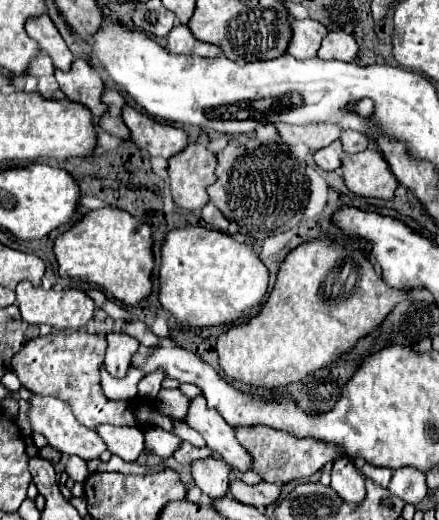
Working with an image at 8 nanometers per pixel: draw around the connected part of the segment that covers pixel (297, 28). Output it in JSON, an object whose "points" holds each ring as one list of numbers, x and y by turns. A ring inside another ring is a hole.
{"points":[[304,18,304,20,292,20,290,28,292,28,292,40,290,40,286,52,298,60,316,58,318,44,322,42,324,34,328,32,326,26,322,26,316,20]]}

